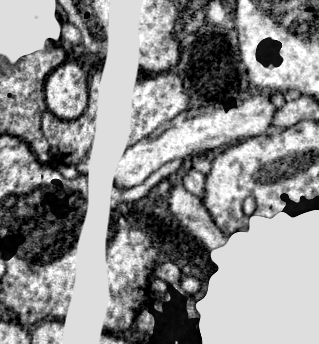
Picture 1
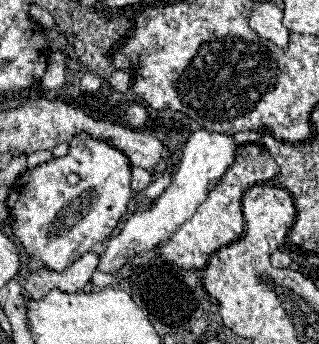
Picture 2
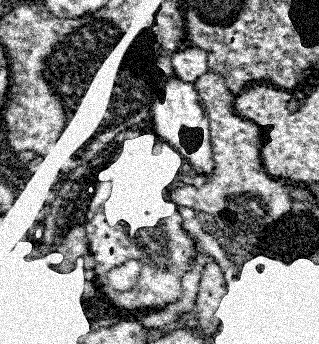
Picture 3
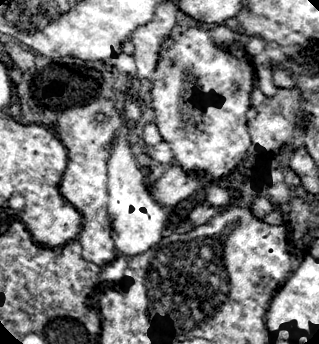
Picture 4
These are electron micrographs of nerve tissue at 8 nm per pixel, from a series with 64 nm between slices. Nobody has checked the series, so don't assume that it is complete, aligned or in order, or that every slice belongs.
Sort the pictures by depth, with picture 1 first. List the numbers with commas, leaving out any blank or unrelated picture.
1, 2, 4, 3

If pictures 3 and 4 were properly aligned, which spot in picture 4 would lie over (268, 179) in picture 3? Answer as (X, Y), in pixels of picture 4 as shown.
(63, 142)

